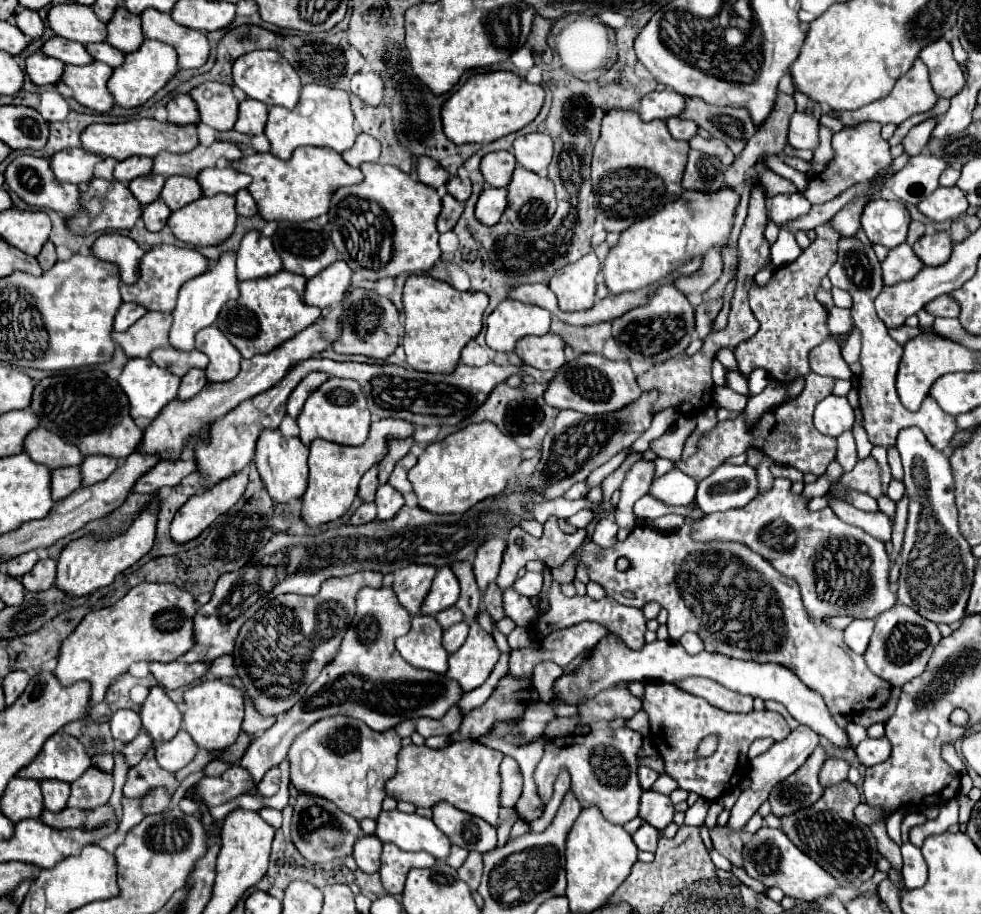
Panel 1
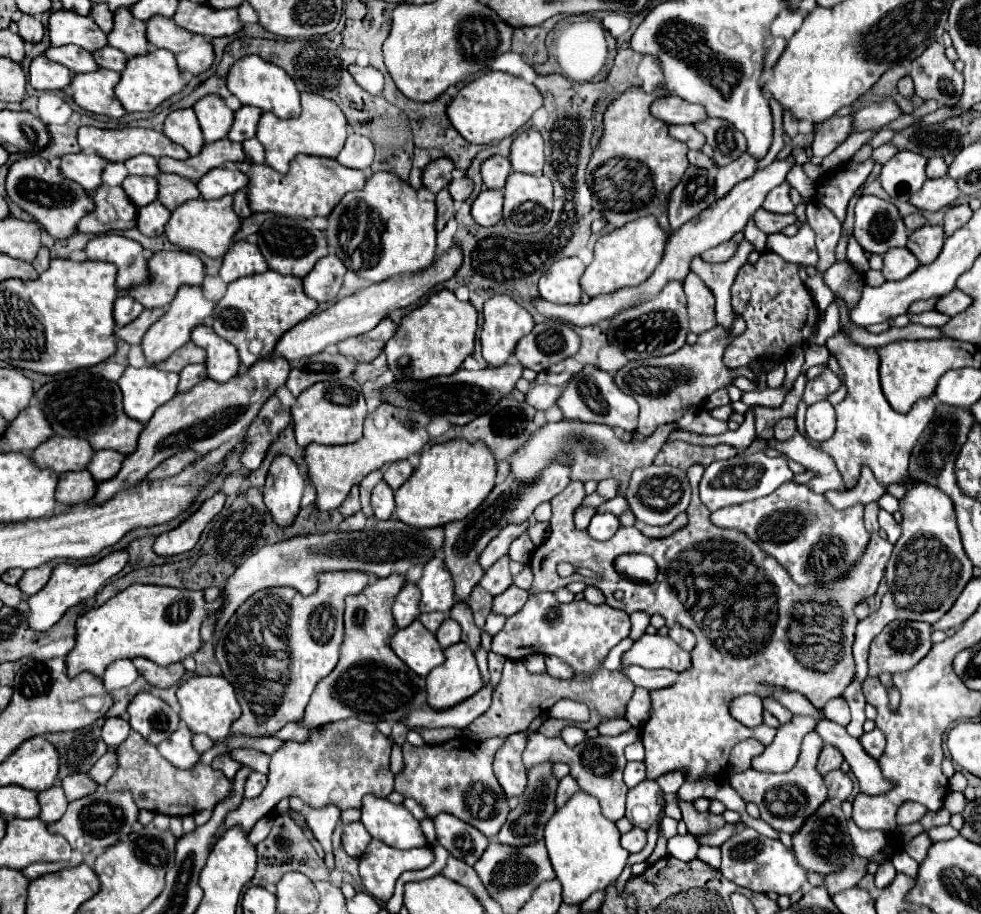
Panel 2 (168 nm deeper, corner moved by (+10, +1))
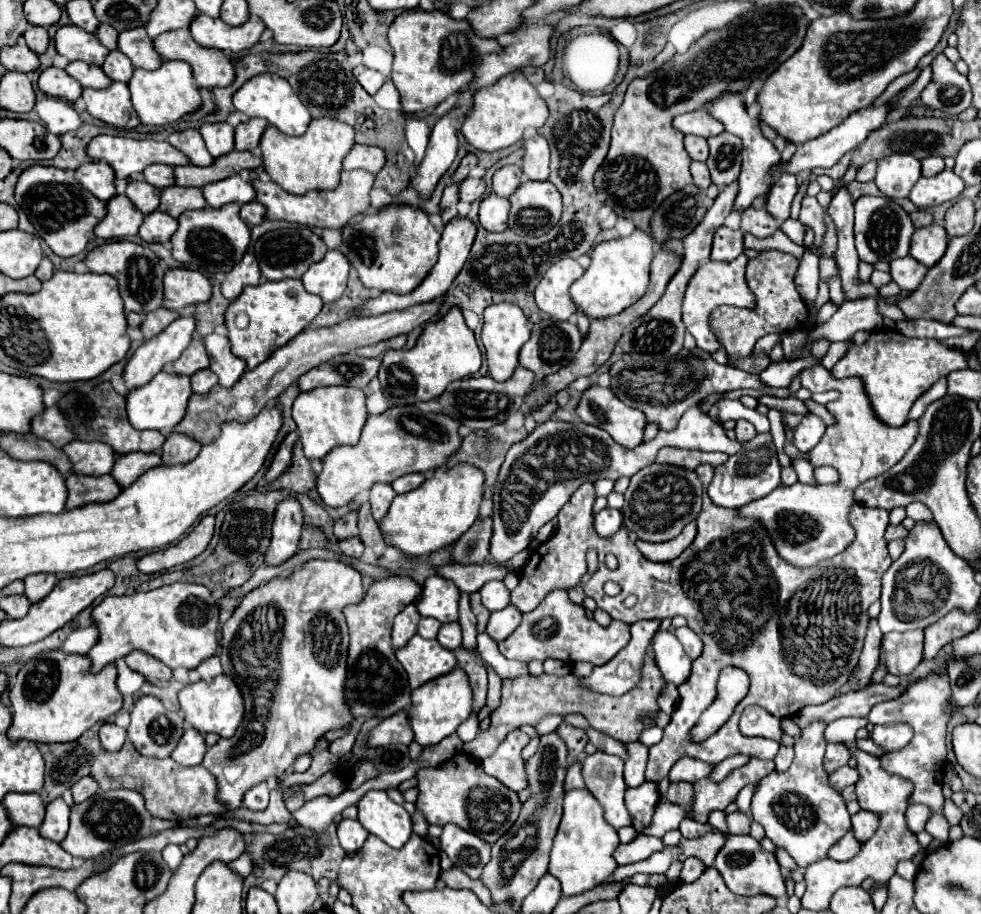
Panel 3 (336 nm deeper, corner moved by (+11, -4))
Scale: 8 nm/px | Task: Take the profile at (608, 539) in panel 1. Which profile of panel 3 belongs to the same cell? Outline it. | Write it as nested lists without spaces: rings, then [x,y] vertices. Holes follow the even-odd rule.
[[[606,507],[594,517],[594,529],[604,539],[612,537],[620,527],[622,527],[622,513],[618,509],[608,509]]]

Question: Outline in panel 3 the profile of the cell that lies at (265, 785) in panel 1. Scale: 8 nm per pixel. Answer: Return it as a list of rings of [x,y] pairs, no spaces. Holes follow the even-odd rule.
[[[262,781],[260,785],[254,785],[252,789],[248,789],[248,793],[244,795],[244,805],[252,811],[262,811],[268,805],[268,783]]]

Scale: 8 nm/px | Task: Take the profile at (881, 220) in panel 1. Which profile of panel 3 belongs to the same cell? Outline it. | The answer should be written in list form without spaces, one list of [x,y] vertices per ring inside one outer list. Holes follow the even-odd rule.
[[[860,197],[854,203],[854,209],[856,209],[854,235],[856,235],[856,251],[860,255],[860,261],[866,261],[866,263],[888,261],[890,263],[892,259],[908,255],[914,225],[908,213],[896,201],[886,197]]]

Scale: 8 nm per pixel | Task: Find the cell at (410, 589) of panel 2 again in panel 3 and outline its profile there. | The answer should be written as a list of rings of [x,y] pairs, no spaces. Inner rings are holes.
[[[414,603],[406,605],[394,619],[394,629],[392,629],[392,645],[398,649],[402,647],[408,637],[416,635],[416,629],[418,629],[418,621],[420,621],[420,613],[416,609]]]

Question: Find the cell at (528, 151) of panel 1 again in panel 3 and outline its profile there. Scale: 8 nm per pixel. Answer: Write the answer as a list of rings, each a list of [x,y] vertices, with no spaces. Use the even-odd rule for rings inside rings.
[[[536,135],[524,143],[524,157],[522,157],[522,173],[530,181],[544,181],[548,179],[548,163],[550,163],[550,149],[542,135]]]

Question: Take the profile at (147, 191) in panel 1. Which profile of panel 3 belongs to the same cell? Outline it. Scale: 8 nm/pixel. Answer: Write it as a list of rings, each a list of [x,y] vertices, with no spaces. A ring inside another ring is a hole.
[[[136,179],[136,181],[130,181],[128,187],[126,187],[126,197],[144,213],[152,213],[158,209],[160,205],[160,189],[142,181],[142,179]]]

